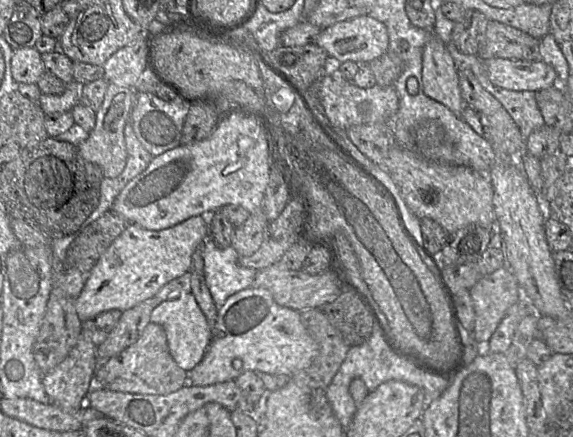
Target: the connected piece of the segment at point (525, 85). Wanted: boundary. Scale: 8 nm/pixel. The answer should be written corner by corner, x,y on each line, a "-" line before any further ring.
493,58
485,64
489,80
507,90
537,92
552,87
557,77
555,69
544,61

